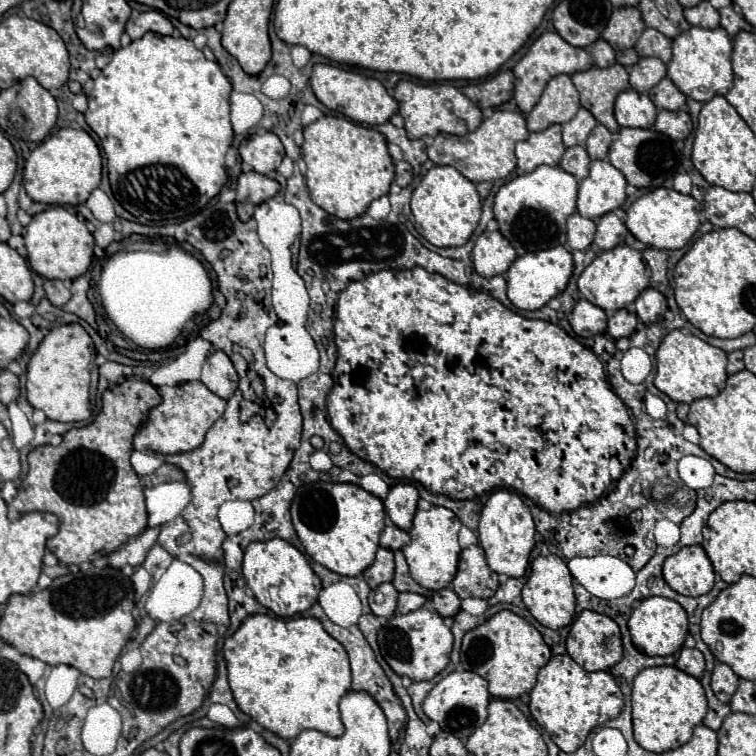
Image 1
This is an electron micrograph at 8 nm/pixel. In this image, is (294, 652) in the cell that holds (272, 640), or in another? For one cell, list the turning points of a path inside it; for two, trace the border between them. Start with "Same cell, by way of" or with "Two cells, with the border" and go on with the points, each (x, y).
Same cell, by way of (283, 645)

